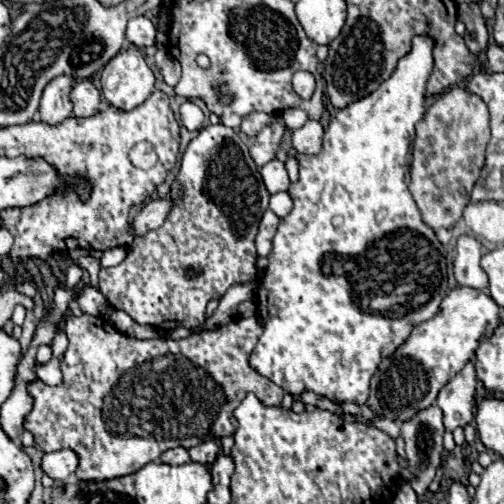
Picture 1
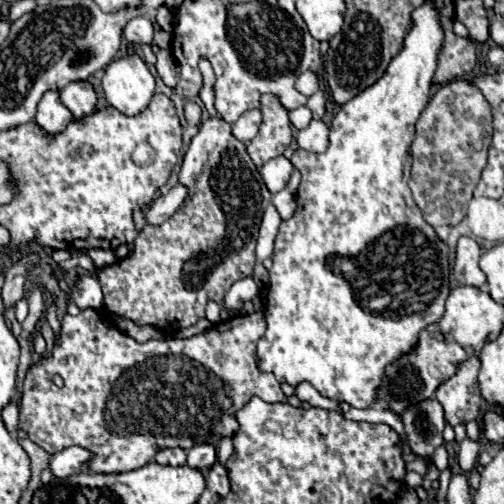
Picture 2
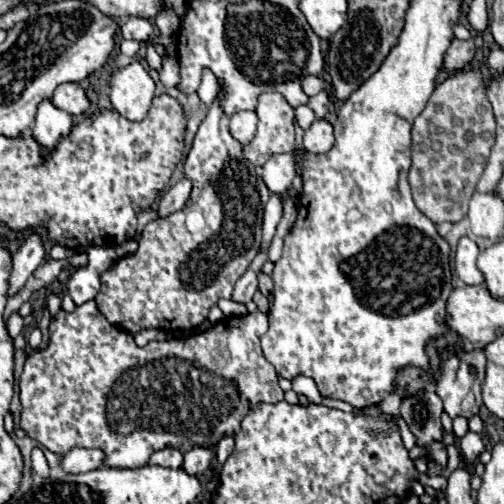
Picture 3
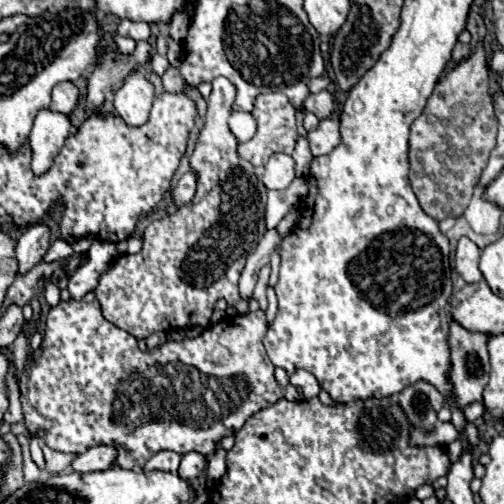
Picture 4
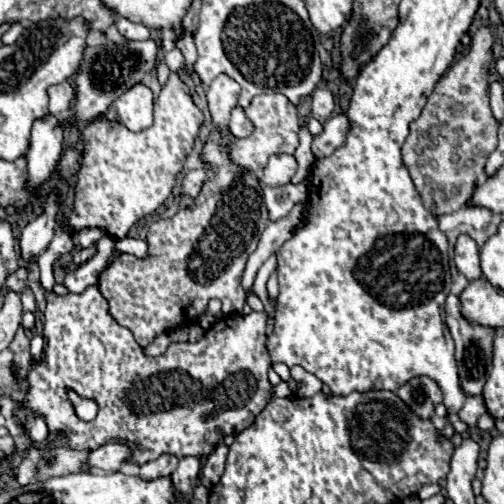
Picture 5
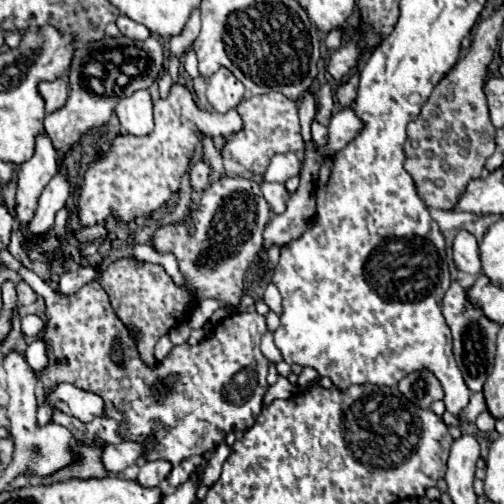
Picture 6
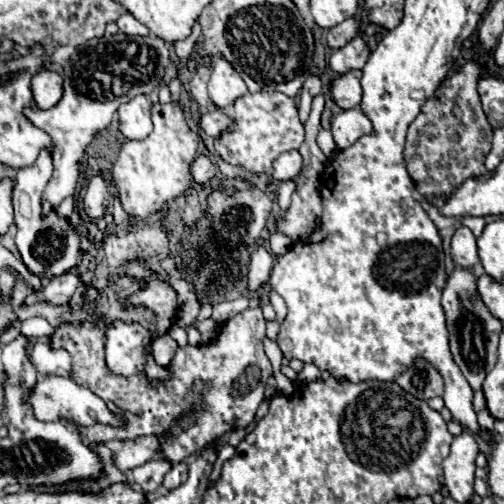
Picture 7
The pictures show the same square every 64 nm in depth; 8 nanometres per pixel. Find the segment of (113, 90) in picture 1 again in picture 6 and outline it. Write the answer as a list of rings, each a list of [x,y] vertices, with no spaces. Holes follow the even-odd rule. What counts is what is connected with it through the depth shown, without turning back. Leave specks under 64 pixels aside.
[[[140,90],[140,92],[134,92],[132,96],[122,98],[114,112],[120,118],[120,126],[124,134],[146,136],[154,128],[152,100],[148,90]]]

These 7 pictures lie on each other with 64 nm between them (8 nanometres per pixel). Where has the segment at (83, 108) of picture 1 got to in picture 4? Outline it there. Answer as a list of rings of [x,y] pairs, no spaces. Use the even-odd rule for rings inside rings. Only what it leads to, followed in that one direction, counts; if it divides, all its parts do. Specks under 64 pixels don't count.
[[[60,82],[58,86],[52,88],[52,112],[60,114],[70,114],[78,104],[78,88],[72,82]]]

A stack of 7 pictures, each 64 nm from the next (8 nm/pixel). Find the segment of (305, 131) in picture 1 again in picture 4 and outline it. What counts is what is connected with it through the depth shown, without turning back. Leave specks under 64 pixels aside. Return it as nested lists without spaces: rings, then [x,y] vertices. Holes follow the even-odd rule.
[[[320,120],[320,126],[308,132],[310,150],[314,156],[330,154],[340,144],[340,120]]]

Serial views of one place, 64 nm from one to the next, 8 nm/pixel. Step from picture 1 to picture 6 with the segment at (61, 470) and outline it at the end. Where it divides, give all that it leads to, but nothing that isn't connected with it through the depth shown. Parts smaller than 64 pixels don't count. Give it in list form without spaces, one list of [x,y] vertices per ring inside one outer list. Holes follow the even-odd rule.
[[[120,442],[116,446],[104,446],[102,460],[112,474],[118,474],[124,468],[136,464],[140,458],[144,458],[144,452],[146,448],[140,442]]]

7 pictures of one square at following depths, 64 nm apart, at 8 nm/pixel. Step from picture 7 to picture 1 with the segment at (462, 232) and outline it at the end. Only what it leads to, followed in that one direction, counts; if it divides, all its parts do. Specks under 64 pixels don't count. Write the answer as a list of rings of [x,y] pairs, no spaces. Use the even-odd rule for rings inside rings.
[[[460,236],[456,244],[456,258],[454,258],[454,278],[460,286],[470,286],[484,290],[488,286],[488,276],[480,268],[482,258],[482,244],[474,236]]]

